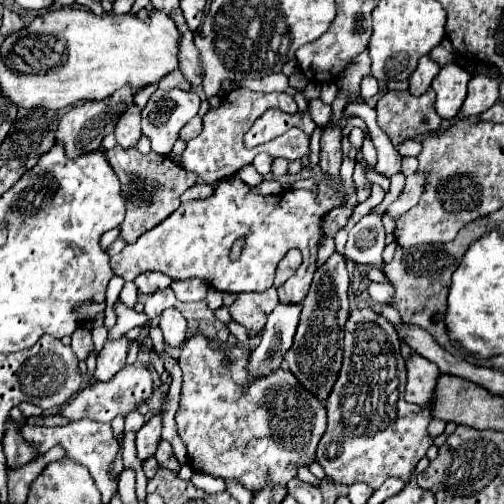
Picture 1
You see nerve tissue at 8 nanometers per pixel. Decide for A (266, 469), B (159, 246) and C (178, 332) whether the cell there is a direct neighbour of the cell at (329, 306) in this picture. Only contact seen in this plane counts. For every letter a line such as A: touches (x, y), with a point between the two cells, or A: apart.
A: touches (301, 384)
B: touches (310, 283)
C: apart

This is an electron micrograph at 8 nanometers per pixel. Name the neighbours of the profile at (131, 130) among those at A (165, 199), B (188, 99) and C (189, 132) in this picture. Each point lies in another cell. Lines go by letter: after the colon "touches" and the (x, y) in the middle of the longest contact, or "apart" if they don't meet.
A: touches (124, 147)
B: touches (140, 122)
C: apart

